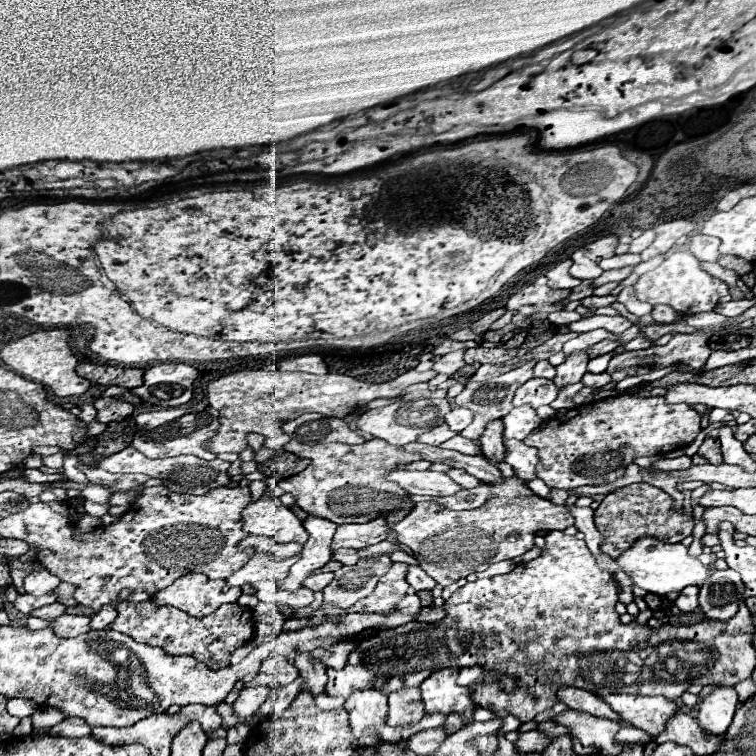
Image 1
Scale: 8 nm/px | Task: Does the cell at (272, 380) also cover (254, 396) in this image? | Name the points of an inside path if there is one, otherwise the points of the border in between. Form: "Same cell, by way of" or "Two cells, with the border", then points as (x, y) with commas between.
Same cell, by way of (262, 388)

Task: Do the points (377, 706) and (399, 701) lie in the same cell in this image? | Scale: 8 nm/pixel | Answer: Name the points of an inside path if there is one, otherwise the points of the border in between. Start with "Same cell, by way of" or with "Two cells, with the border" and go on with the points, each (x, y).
Two cells, with the border (388, 694), (388, 715), (386, 718), (386, 722), (390, 726), (414, 724), (414, 722), (419, 722), (424, 716), (427, 715)

